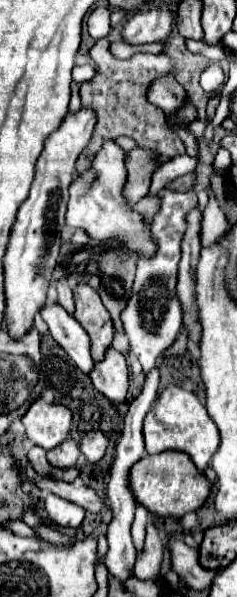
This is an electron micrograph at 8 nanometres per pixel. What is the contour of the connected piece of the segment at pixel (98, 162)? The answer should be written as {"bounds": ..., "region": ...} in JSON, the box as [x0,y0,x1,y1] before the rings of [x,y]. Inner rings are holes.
{"bounds":[66,140,156,256],"region":[[[110,140],[96,154],[92,168],[84,172],[80,178],[74,178],[70,186],[66,224],[72,228],[84,228],[92,240],[116,238],[124,242],[130,252],[138,252],[138,256],[150,256],[154,254],[156,244],[150,240],[150,228],[148,224],[142,222],[142,216],[126,206],[126,200],[122,196],[124,182],[126,182],[124,150]]]}

